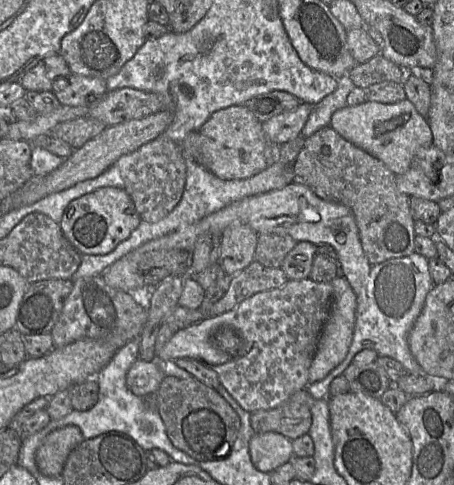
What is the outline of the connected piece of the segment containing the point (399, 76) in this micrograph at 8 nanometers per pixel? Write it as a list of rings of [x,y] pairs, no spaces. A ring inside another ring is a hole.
[[[378,54],[363,64],[356,64],[347,75],[356,87],[365,89],[370,85],[385,81],[403,85],[409,73],[406,72],[406,69],[401,69],[398,65]]]

